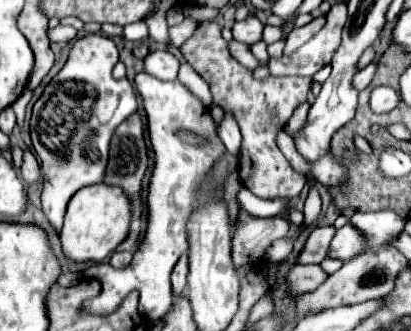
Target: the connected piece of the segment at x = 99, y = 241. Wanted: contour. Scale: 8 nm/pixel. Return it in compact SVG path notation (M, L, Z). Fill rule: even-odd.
M96 183L82 187L68 203L64 216L64 227L60 231L60 241L64 255L72 261L104 261L114 253L114 249L128 237L132 207L128 203L122 187Z

